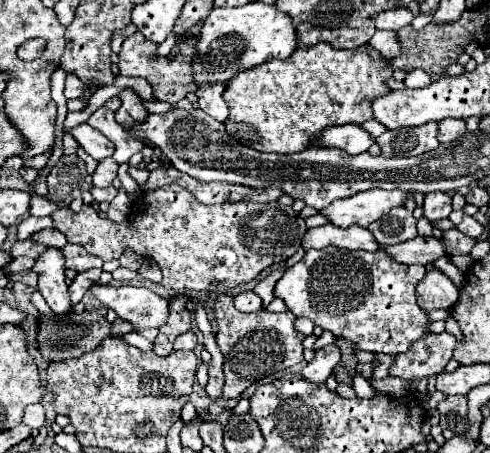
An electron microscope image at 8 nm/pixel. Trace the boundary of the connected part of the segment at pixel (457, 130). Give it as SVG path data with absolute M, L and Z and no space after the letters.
M445 118L445 122L439 122L439 142L451 142L467 132L465 120L461 118Z

